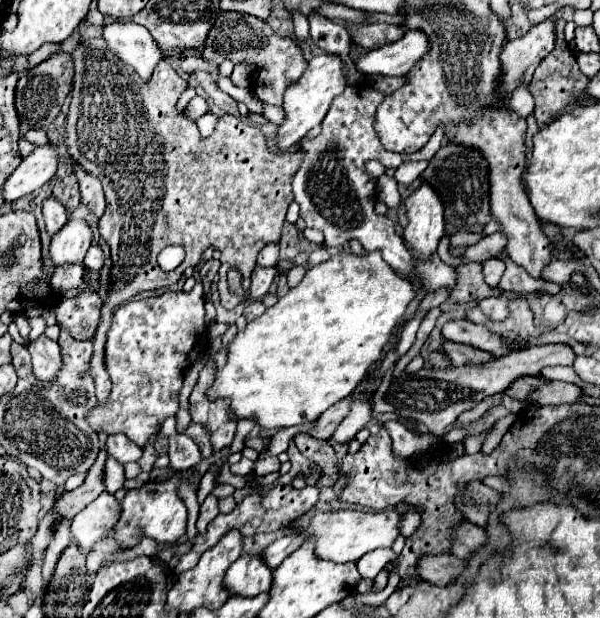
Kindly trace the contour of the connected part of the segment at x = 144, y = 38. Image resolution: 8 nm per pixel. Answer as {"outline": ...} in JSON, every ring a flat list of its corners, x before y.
{"outline":[[113,22,103,28,103,38,125,64,129,64,141,80,149,80,157,62,163,58,161,48,153,42,153,36,145,26,139,24,119,24]]}

